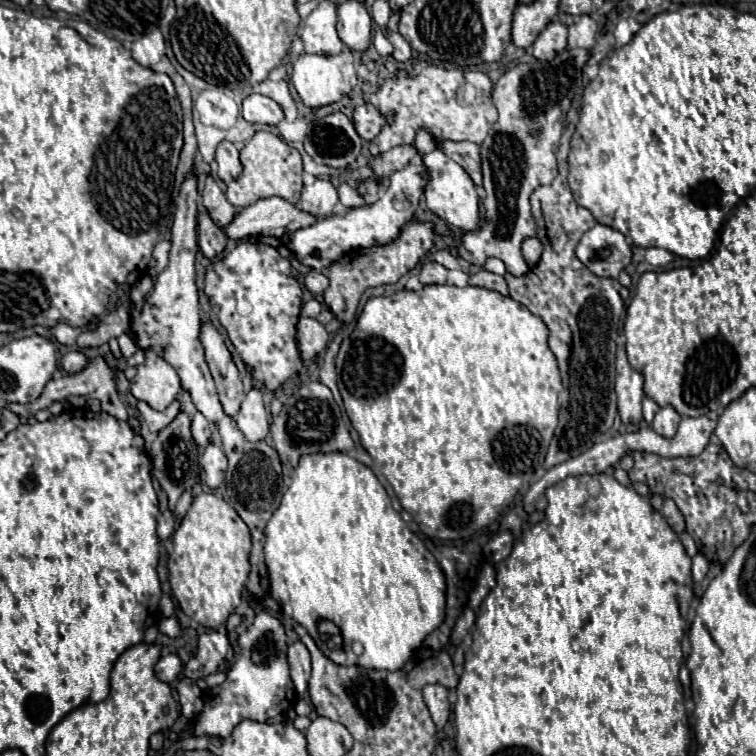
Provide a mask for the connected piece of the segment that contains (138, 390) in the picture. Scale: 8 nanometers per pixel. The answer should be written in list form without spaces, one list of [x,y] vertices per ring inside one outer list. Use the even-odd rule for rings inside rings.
[[[153,350],[145,352],[145,362],[141,366],[137,366],[137,374],[131,380],[131,394],[137,400],[147,402],[153,410],[165,410],[179,394],[181,384],[179,384],[179,376],[175,372],[175,368],[171,364],[167,364],[163,358],[159,358]]]

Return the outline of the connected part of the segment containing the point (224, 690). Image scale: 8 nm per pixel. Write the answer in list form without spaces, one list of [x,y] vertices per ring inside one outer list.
[[[259,612],[253,620],[253,624],[239,636],[237,640],[239,646],[239,654],[237,660],[233,662],[233,666],[225,672],[227,678],[223,684],[211,688],[205,694],[205,706],[203,712],[199,714],[197,722],[195,722],[195,736],[219,736],[225,738],[229,736],[229,732],[233,732],[233,728],[243,720],[243,718],[251,718],[257,722],[267,722],[269,718],[275,718],[277,714],[285,714],[295,702],[297,702],[297,694],[289,676],[289,662],[287,662],[287,648],[289,648],[289,636],[281,624],[281,620],[269,612]]]

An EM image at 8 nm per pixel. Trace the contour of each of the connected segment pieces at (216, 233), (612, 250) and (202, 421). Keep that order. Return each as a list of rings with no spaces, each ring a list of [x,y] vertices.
[[[205,210],[199,212],[199,216],[197,216],[197,240],[199,240],[200,251],[207,258],[223,252],[223,248],[227,244],[225,232],[213,220],[209,220],[209,214]]]
[[[603,224],[587,230],[577,244],[577,258],[601,278],[619,278],[621,270],[631,262],[631,246],[627,238]]]
[[[197,412],[197,414],[193,416],[191,434],[193,434],[193,440],[195,440],[195,444],[197,444],[199,448],[205,448],[205,446],[209,444],[211,430],[209,430],[209,422],[207,422],[207,418],[205,418],[201,412]]]

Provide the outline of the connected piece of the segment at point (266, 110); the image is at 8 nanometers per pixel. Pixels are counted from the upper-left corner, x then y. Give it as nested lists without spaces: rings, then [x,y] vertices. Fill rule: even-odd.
[[[249,94],[243,100],[243,118],[253,124],[277,126],[281,120],[285,120],[285,114],[275,100],[261,94]]]

